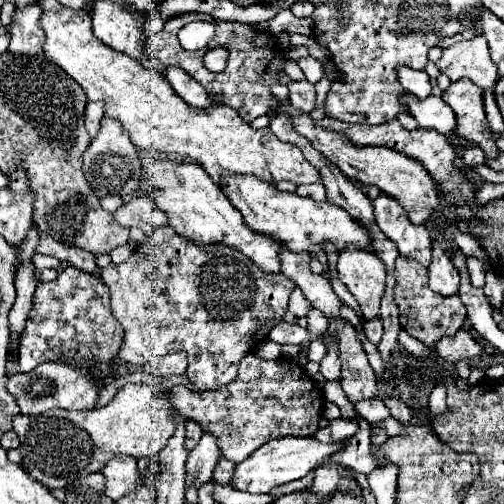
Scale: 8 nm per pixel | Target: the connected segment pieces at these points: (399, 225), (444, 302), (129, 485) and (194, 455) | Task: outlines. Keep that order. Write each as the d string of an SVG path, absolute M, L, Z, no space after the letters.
M386 195L374 199L374 217L384 235L396 243L400 255L406 255L406 259L414 259L426 267L430 265L430 231L424 225L412 225L396 199Z
M402 257L396 261L396 301L400 307L400 325L426 347L434 347L438 339L460 331L466 319L466 307L456 307L456 299L442 297L428 287L428 271L422 265L410 265L402 271Z
M118 455L118 457L110 459L110 463L106 463L106 467L102 467L100 473L106 477L104 491L112 501L118 501L122 495L126 495L138 483L144 483L138 473L134 457L126 457L126 455Z
M204 433L196 449L192 449L186 459L186 489L200 489L212 479L212 469L220 459L218 455L218 439L210 433Z

